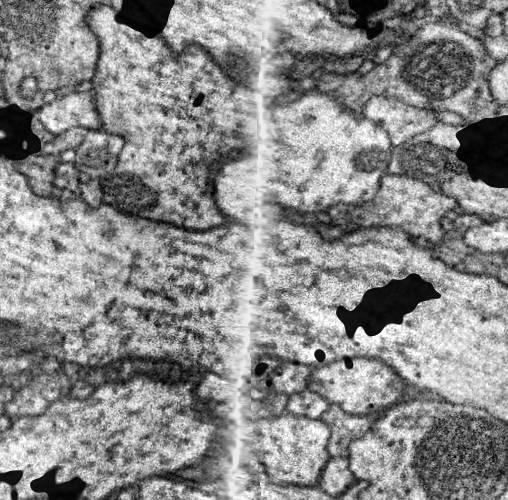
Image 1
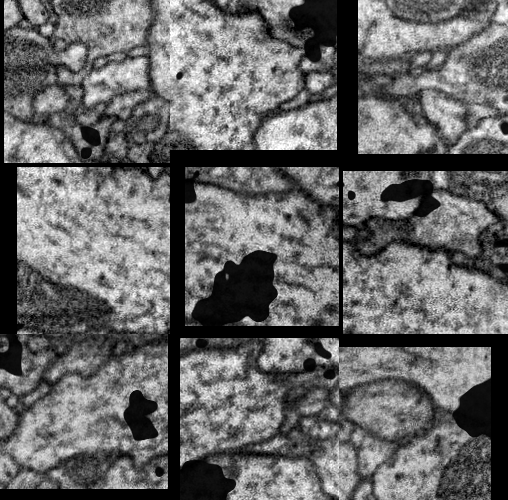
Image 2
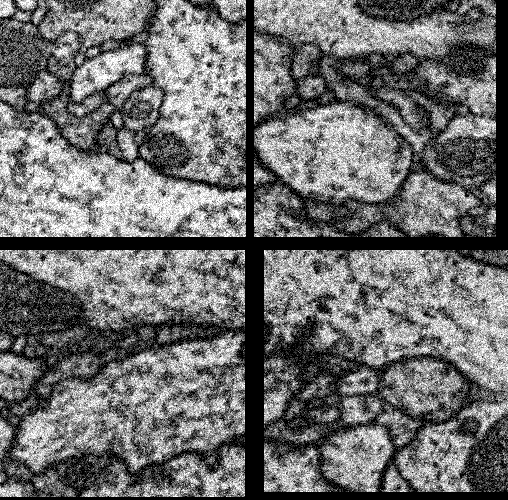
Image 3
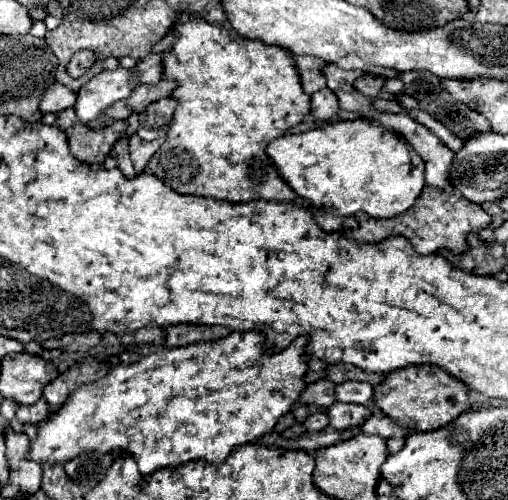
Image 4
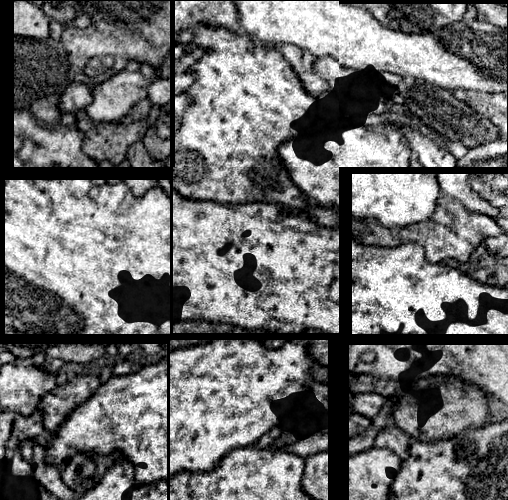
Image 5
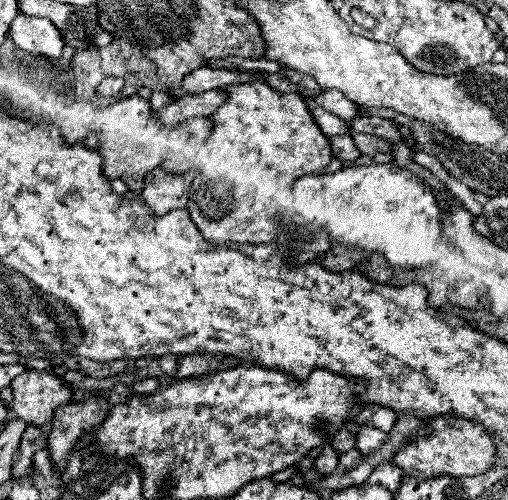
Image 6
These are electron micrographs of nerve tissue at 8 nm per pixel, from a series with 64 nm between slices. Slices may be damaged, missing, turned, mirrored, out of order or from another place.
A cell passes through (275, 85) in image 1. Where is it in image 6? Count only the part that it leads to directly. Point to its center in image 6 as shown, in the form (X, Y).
(343, 147)

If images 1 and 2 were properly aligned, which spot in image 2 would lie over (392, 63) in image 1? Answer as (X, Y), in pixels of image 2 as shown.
(450, 60)

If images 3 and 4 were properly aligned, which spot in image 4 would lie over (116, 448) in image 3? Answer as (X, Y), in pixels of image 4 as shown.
(126, 451)

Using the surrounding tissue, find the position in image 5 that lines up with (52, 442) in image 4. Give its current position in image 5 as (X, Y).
(49, 452)

